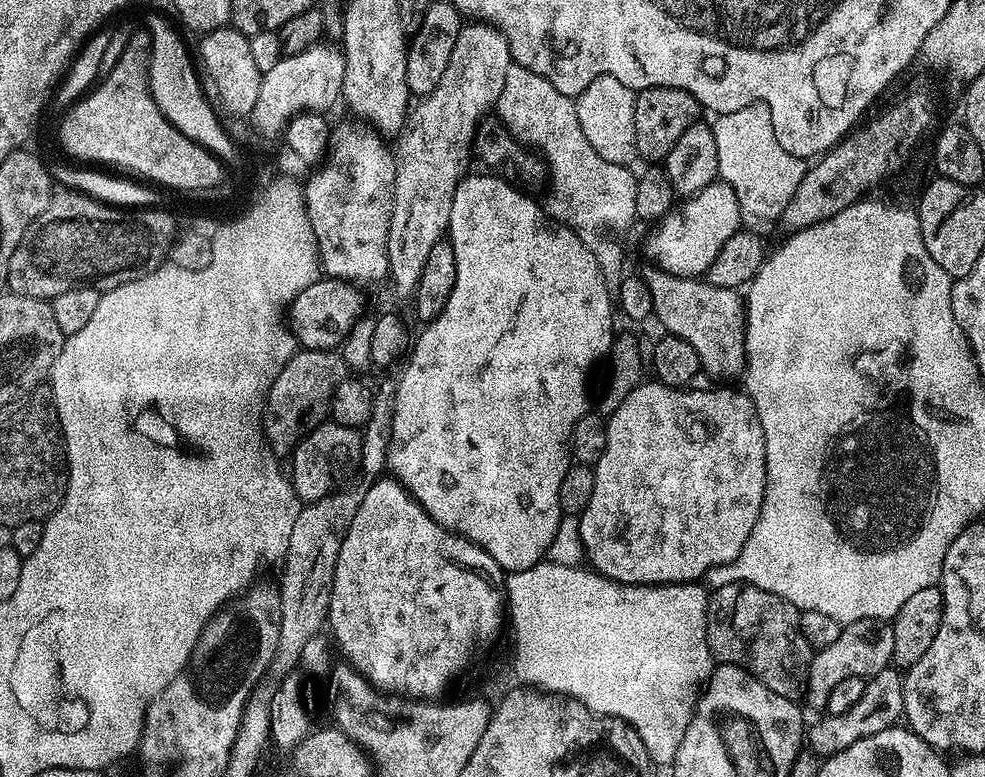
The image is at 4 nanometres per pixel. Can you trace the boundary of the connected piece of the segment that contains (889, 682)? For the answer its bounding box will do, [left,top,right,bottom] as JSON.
[806,666,904,758]

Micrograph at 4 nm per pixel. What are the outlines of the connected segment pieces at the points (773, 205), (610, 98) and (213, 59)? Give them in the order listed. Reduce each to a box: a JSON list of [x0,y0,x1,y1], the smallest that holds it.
[[712,102,806,221],[575,76,637,165],[198,26,262,117]]

